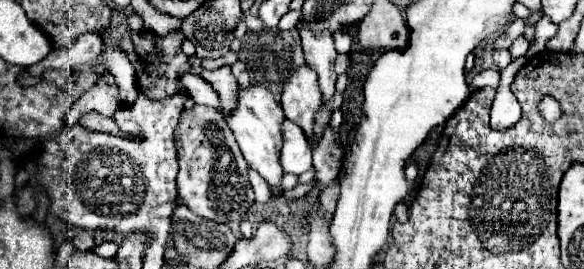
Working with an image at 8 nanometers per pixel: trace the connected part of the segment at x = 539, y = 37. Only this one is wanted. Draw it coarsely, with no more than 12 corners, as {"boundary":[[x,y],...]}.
{"boundary":[[542,16],[534,24],[534,44],[526,58],[542,52],[558,26]]}

